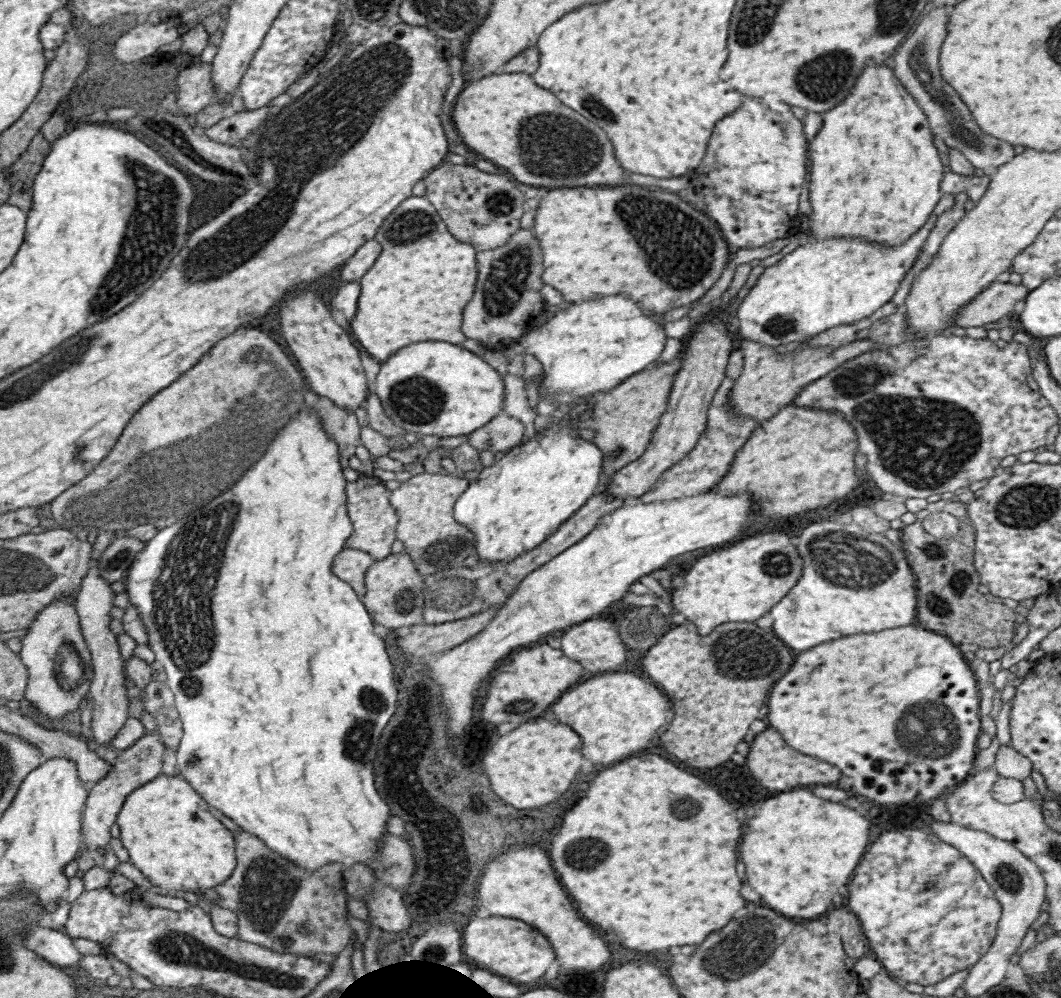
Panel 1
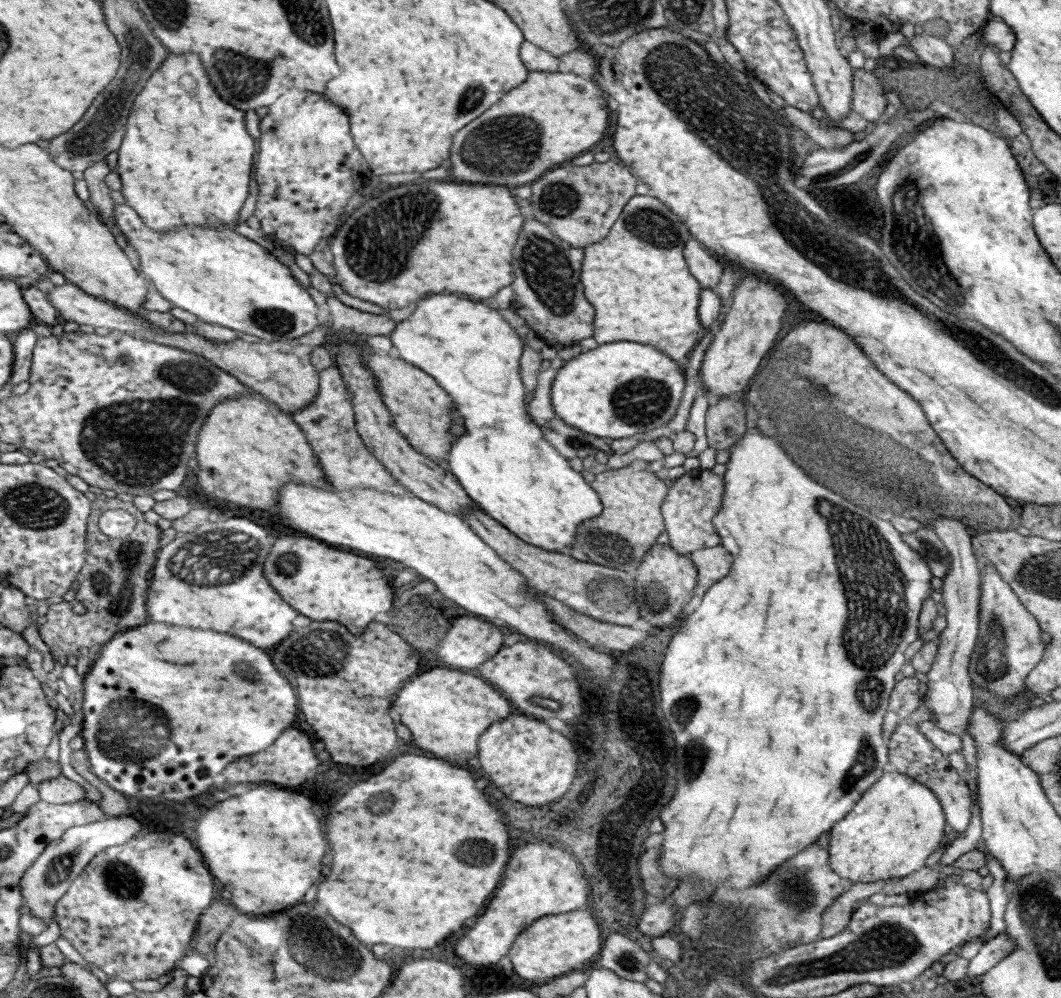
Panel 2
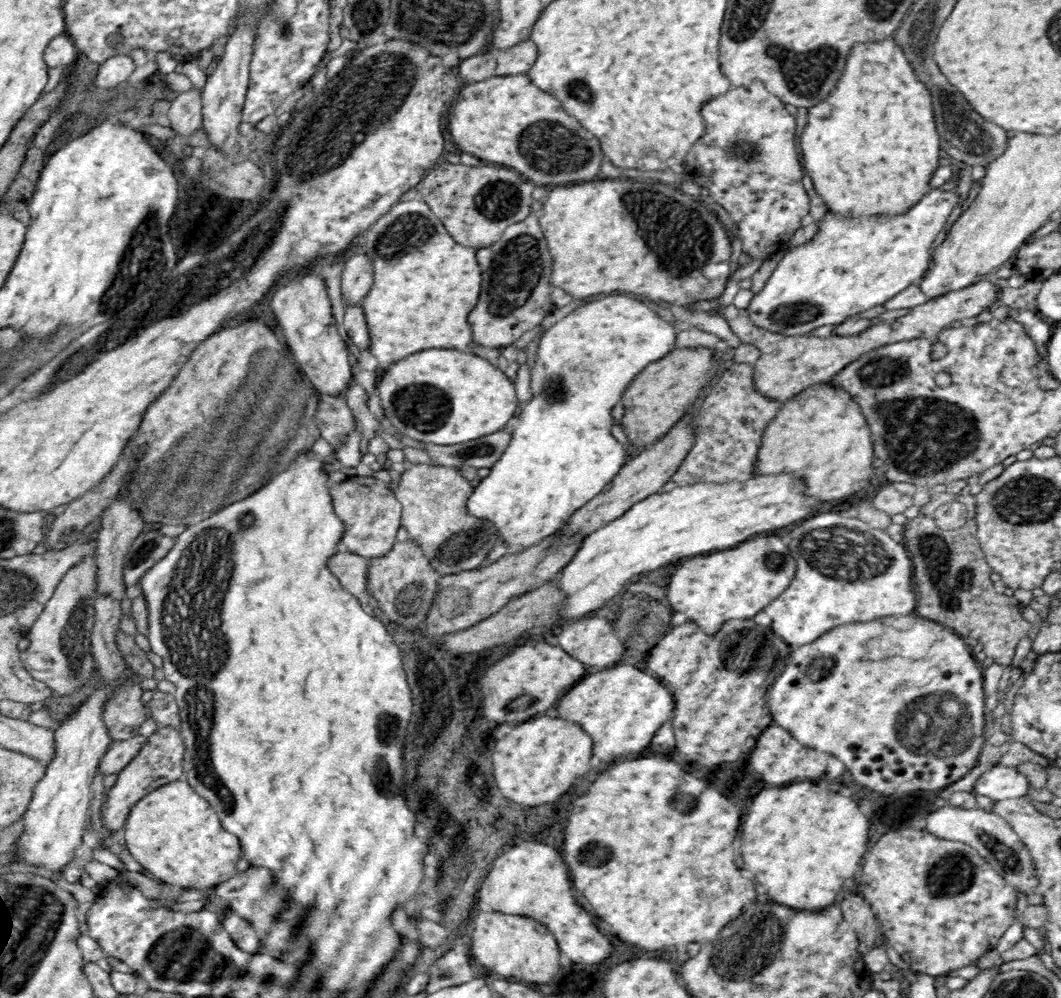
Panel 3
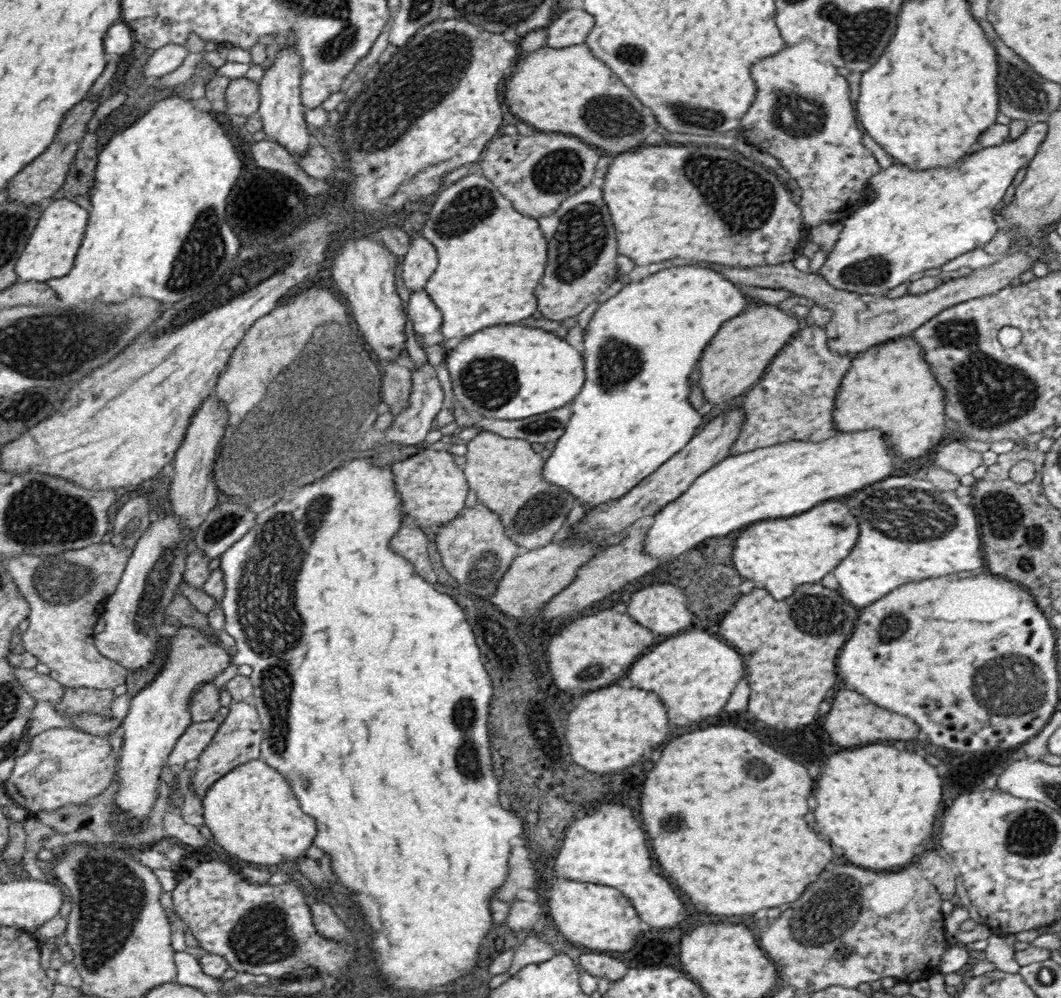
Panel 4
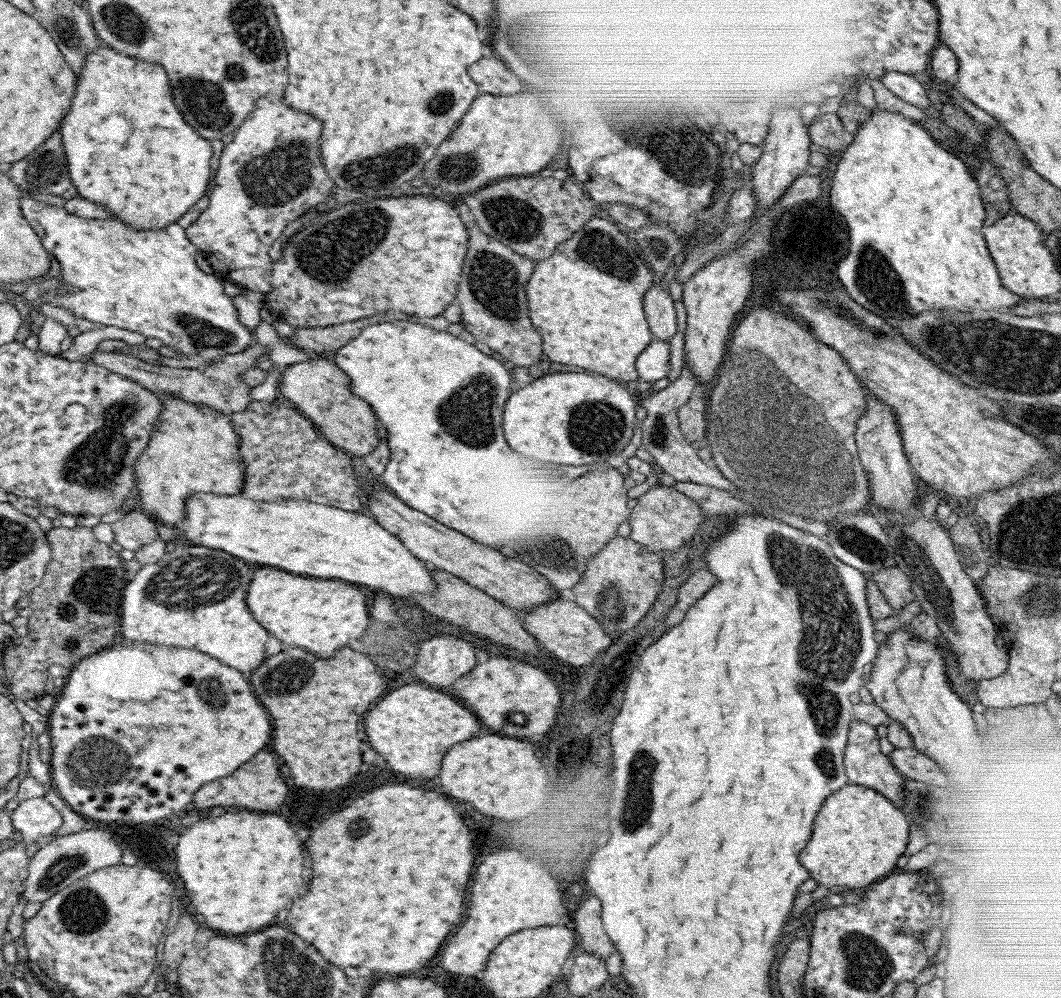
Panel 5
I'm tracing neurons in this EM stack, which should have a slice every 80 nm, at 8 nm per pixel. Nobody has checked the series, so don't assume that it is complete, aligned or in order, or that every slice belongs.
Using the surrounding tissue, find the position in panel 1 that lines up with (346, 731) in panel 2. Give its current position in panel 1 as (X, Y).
(714, 731)

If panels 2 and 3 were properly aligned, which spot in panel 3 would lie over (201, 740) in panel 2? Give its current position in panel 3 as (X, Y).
(867, 737)

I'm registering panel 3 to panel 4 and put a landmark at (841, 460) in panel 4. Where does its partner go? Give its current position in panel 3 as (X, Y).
(773, 496)

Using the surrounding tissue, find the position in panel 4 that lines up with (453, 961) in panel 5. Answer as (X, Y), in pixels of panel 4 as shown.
(667, 907)

